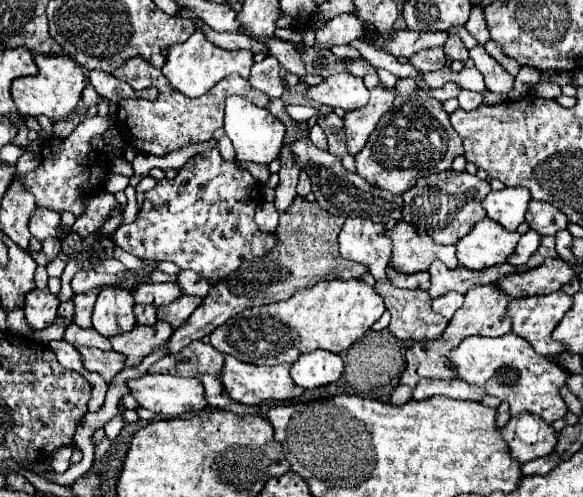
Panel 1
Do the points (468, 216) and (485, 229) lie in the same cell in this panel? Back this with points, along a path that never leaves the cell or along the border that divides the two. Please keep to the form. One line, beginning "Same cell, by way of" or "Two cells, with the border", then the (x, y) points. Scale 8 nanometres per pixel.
Two cells, with the border (456, 245), (486, 216)

